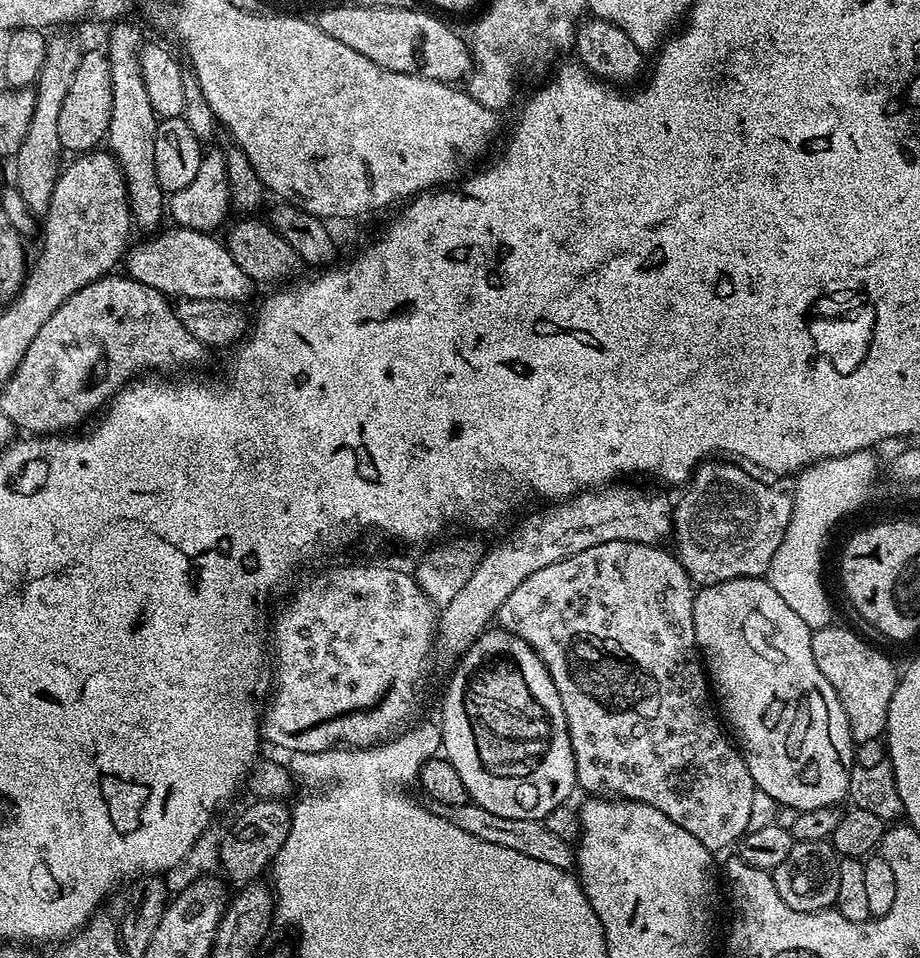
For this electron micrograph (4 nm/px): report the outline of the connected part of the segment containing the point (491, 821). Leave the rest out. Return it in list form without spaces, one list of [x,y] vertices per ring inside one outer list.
[[[434,799],[427,801],[426,807],[435,814],[446,818],[458,830],[466,830],[466,834],[474,834],[474,838],[482,838],[482,842],[494,842],[494,846],[506,846],[506,850],[518,850],[518,854],[526,854],[526,858],[538,858],[538,862],[550,862],[550,866],[568,870],[574,864],[574,848],[569,841],[558,838],[544,824],[543,820],[530,818],[502,818],[502,814],[493,814],[491,810],[482,810],[482,806],[473,804],[443,804]]]

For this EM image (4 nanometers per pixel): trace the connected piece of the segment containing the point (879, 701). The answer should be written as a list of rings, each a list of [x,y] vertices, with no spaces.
[[[817,628],[812,634],[812,649],[814,650],[814,662],[818,662],[818,670],[826,674],[826,682],[834,686],[838,694],[838,702],[842,702],[842,710],[848,719],[848,726],[852,731],[853,741],[879,740],[885,735],[888,726],[888,711],[890,710],[890,698],[894,698],[898,668],[891,664],[876,648],[871,648],[860,636],[855,636],[848,628]]]

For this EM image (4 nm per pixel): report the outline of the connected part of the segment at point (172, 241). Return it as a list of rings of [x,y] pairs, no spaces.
[[[171,226],[172,228],[166,230],[166,228],[153,233],[152,238],[140,243],[138,246],[132,247],[129,249],[129,252],[126,256],[126,264],[128,260],[128,268],[126,268],[127,275],[132,277],[132,279],[136,281],[142,282],[144,285],[148,285],[151,288],[157,289],[159,292],[163,292],[164,295],[167,296],[175,296],[174,294],[178,294],[177,297],[183,299],[192,299],[192,300],[228,300],[232,303],[241,302],[240,300],[249,296],[252,289],[254,289],[254,283],[249,278],[249,276],[241,269],[240,266],[236,262],[234,262],[234,258],[230,255],[227,245],[220,239],[220,241],[216,240],[216,236],[211,233],[200,232],[190,230],[189,228],[182,228],[179,226]]]

